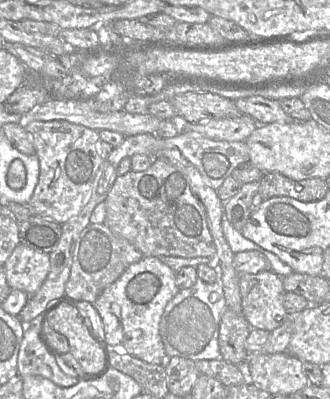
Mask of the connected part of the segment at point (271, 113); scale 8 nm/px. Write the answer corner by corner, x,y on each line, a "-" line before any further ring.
253,95
234,100
242,114
251,116
258,124
291,123
295,121
280,106
279,101
260,95

